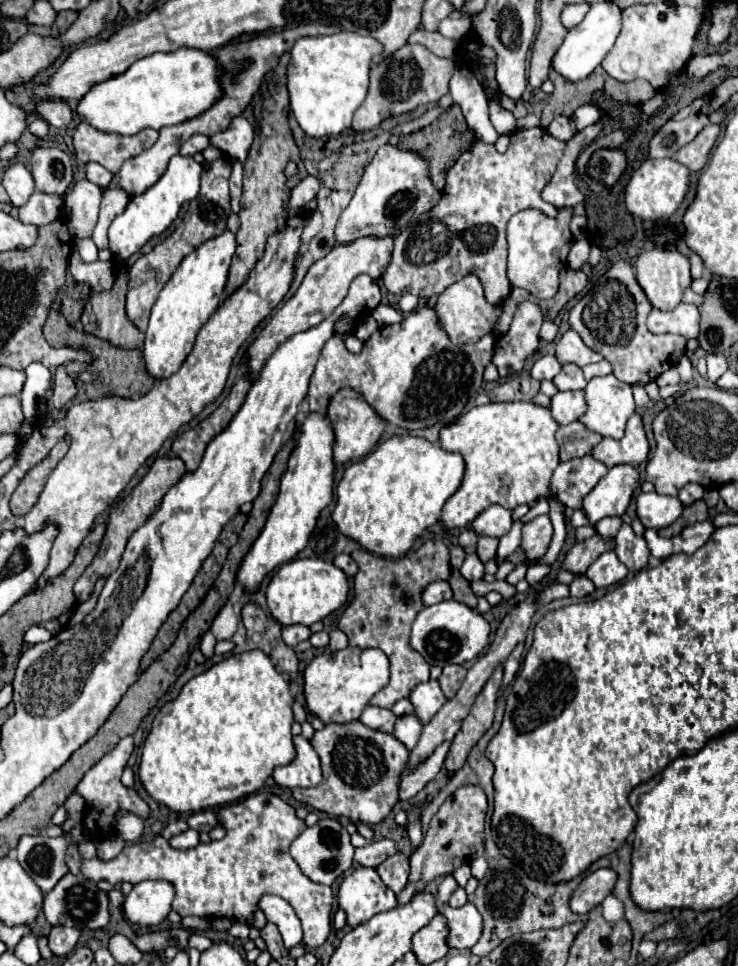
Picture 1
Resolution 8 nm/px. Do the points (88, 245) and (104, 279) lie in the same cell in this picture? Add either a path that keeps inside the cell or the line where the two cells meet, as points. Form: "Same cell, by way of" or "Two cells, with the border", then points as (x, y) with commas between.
Two cells, with the border (75, 246), (79, 248), (80, 256), (82, 257), (82, 260), (84, 260), (84, 262), (95, 262), (99, 259)

